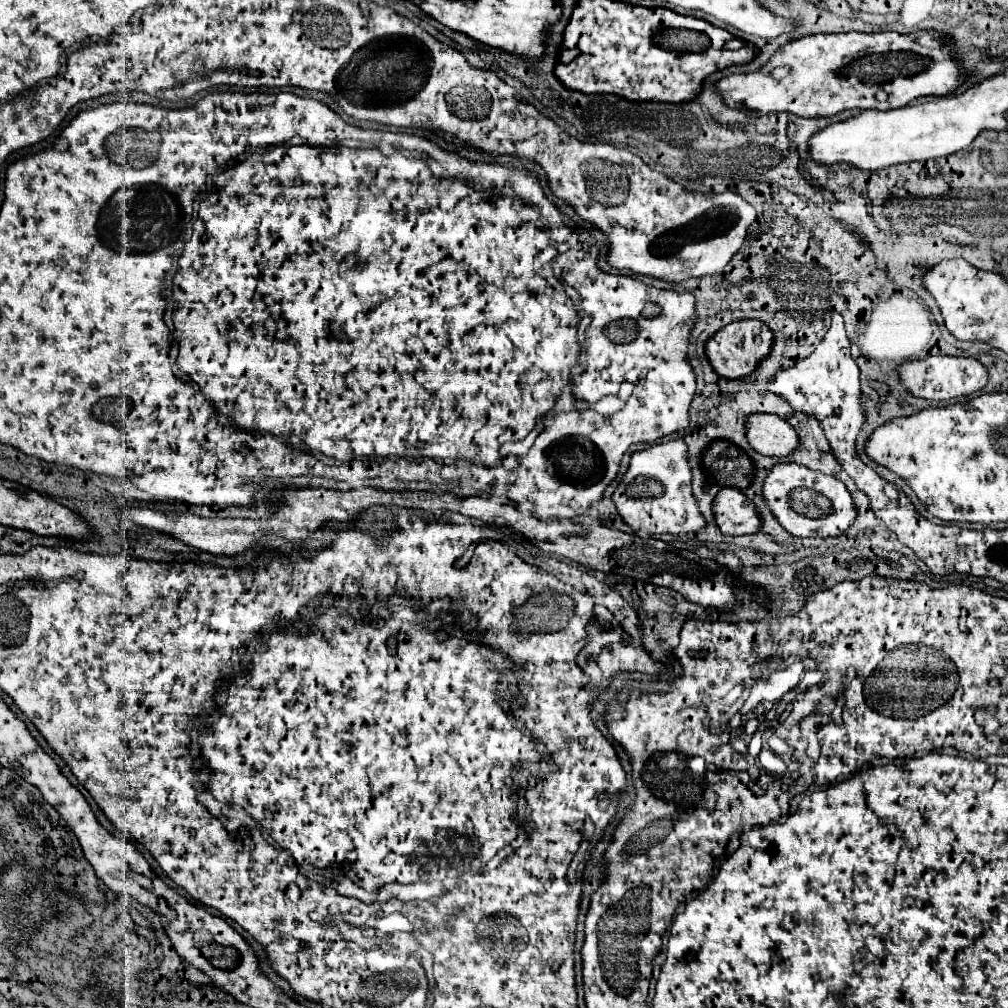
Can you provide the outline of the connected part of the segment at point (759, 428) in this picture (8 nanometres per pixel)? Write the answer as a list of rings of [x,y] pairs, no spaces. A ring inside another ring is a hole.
[[[752,415],[746,423],[748,443],[762,455],[788,457],[798,449],[798,433],[778,415]]]

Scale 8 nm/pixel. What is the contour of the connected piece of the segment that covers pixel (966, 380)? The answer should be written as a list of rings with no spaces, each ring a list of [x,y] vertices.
[[[926,357],[920,361],[906,361],[898,367],[902,375],[902,383],[910,389],[914,397],[930,399],[930,401],[948,401],[958,397],[972,397],[984,389],[988,383],[986,367],[972,357]]]

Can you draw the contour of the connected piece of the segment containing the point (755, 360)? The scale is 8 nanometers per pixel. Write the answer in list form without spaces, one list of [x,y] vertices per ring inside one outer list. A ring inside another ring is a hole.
[[[748,319],[748,321],[734,321],[724,329],[720,329],[706,343],[706,353],[718,375],[728,379],[744,379],[750,373],[754,373],[760,361],[772,353],[772,345],[774,345],[774,333],[770,331],[770,327],[762,321]]]

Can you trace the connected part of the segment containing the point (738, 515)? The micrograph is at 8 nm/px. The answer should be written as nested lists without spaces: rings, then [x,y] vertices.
[[[732,487],[720,489],[714,499],[716,523],[724,535],[752,535],[760,529],[758,509],[750,505],[750,499]]]

